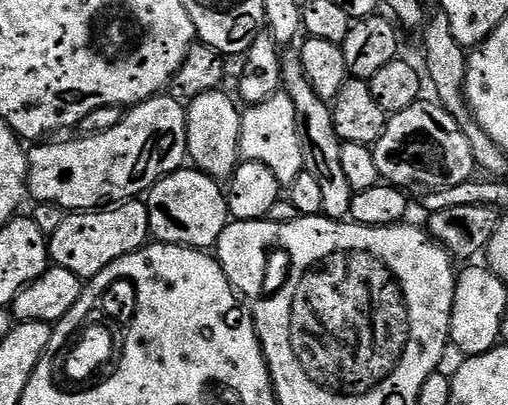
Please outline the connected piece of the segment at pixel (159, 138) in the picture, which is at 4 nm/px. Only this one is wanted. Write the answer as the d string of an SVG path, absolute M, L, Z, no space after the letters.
M169 95L149 97L147 101L133 106L122 121L112 127L112 131L75 138L75 141L54 141L51 145L38 143L29 150L26 167L29 196L34 197L35 202L52 203L64 211L97 211L103 207L117 207L141 198L159 179L187 164L186 105Z

